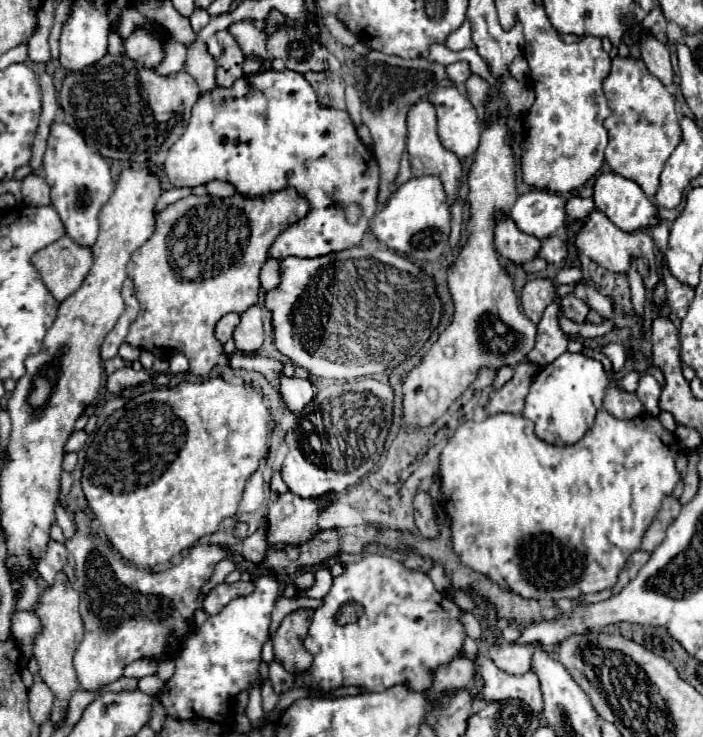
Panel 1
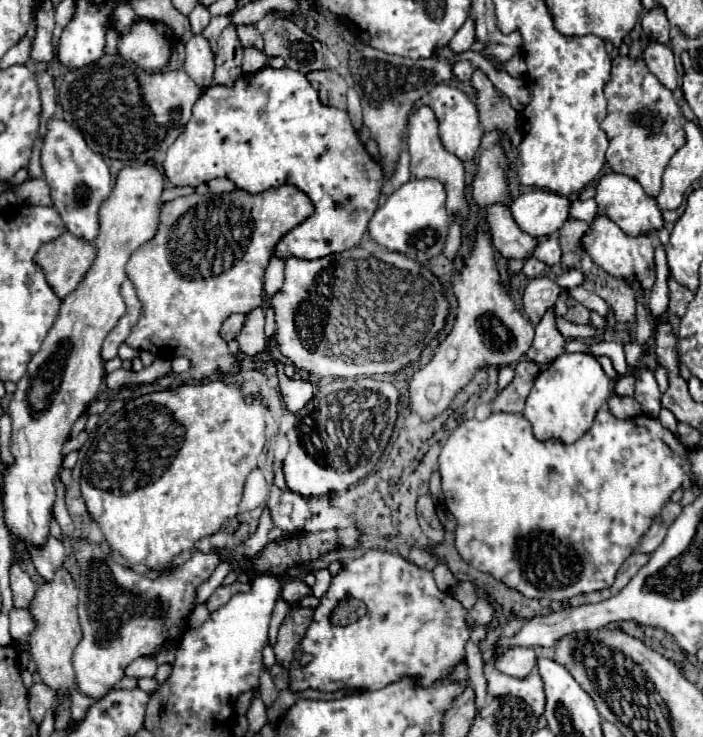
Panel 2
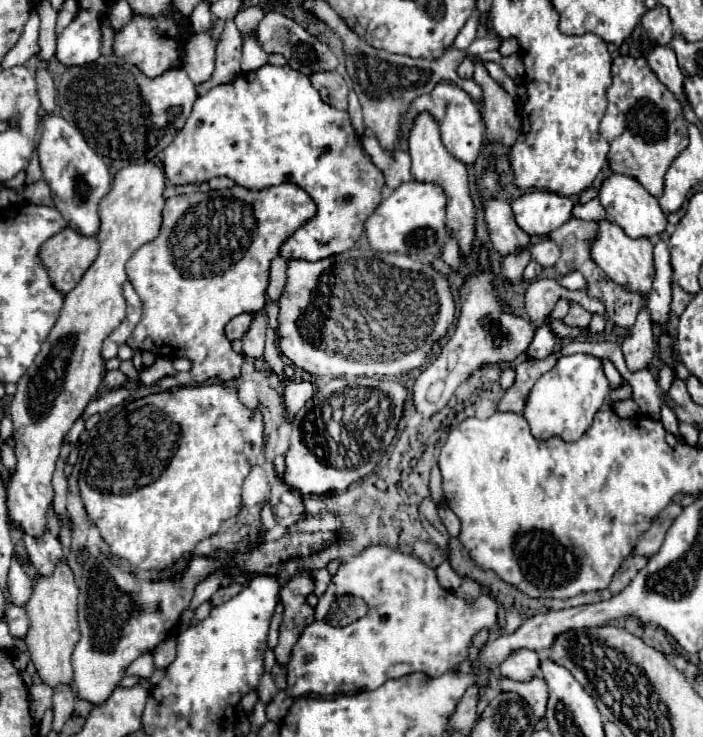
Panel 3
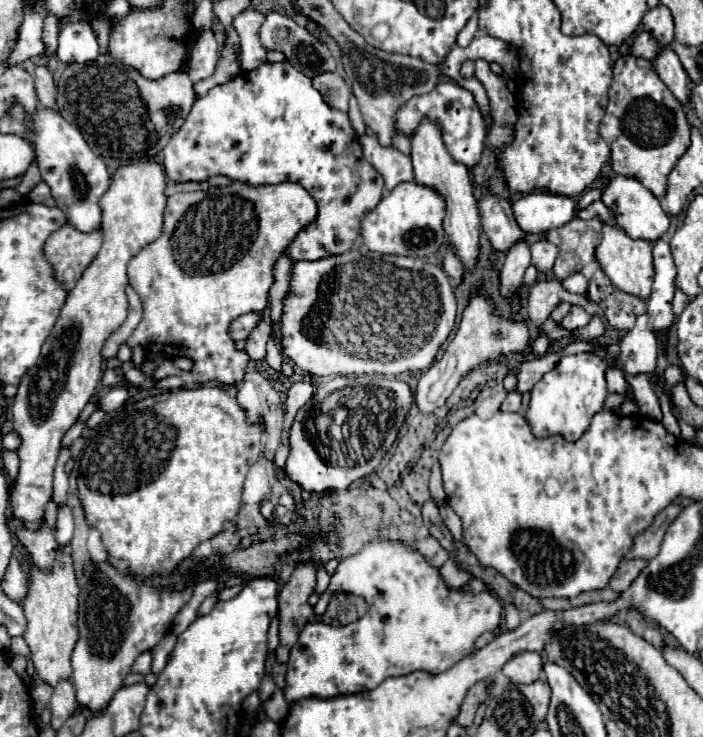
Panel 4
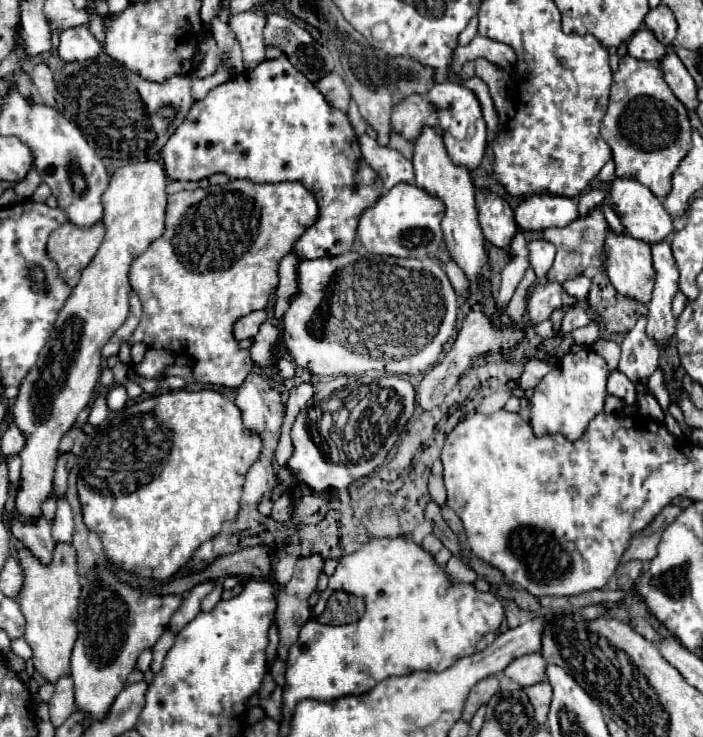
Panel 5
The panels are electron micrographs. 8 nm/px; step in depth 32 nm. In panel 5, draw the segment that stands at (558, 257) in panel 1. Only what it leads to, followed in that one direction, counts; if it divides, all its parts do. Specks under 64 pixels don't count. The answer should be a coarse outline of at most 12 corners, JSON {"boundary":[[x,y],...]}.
{"boundary":[[546,240],[528,242],[530,268],[544,278],[556,246]]}

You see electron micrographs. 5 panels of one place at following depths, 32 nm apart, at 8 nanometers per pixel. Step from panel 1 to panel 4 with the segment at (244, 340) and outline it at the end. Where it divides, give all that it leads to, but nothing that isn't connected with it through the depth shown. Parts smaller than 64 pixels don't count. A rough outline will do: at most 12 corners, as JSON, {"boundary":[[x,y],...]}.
{"boundary":[[262,320],[246,340],[252,360],[266,360],[266,344],[272,338],[272,322]]}

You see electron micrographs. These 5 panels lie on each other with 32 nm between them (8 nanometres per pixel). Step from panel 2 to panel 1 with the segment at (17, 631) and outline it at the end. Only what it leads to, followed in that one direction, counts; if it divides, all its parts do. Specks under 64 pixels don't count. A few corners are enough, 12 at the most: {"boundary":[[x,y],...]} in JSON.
{"boundary":[[14,610],[10,632],[26,658],[40,632],[36,614]]}

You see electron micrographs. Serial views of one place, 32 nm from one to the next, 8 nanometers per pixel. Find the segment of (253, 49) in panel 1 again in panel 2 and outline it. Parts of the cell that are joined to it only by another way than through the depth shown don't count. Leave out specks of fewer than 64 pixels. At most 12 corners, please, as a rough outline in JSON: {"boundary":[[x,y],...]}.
{"boundary":[[240,26],[238,36],[242,46],[262,50],[264,42],[254,26]]}

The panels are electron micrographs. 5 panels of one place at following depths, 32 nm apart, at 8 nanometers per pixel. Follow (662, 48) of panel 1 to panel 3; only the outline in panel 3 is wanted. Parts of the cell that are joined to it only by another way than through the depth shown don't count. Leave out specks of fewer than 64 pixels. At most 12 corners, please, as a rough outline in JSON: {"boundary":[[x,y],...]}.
{"boundary":[[668,46],[646,56],[652,72],[682,102],[684,74]]}

